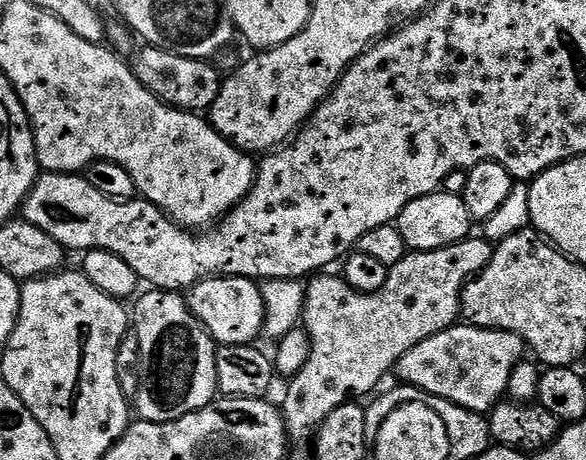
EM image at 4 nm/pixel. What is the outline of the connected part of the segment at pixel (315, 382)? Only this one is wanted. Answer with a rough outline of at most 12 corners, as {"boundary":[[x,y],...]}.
{"boundary":[[479,235],[408,252],[385,287],[312,276],[311,354],[281,404],[312,440],[351,393],[456,324],[487,266]]}

